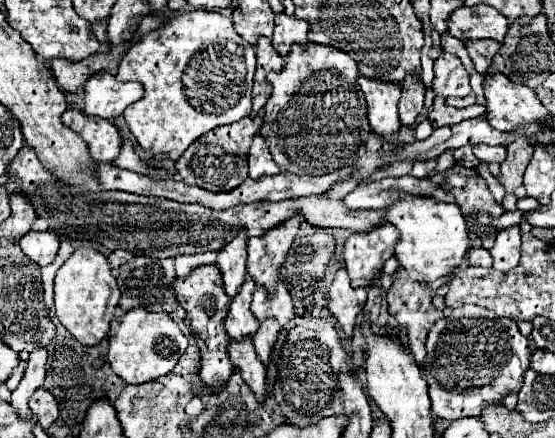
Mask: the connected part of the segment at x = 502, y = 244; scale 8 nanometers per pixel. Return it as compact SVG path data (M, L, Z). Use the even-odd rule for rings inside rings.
M513 225L513 227L499 231L499 235L495 237L495 245L491 249L493 267L499 271L509 271L511 267L517 267L519 251L521 251L521 229L519 229L519 225Z

